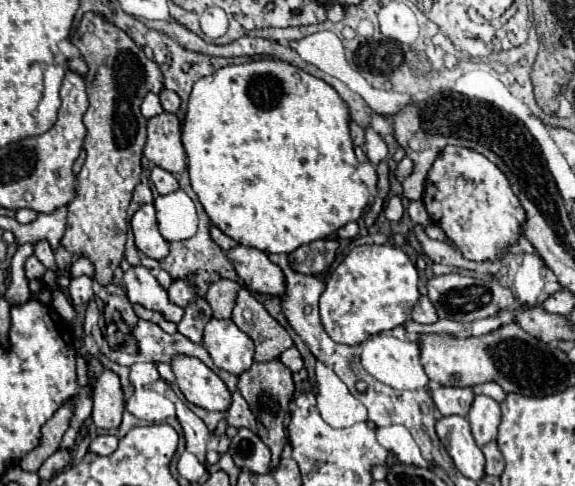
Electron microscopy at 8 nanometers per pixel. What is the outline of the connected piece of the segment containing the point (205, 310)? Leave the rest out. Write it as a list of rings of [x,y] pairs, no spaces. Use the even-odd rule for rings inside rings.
[[[197,299],[195,303],[185,307],[185,315],[183,319],[177,323],[177,331],[181,335],[185,335],[187,339],[191,339],[193,343],[201,343],[203,337],[203,327],[207,325],[207,321],[213,317],[211,307],[205,299]]]

